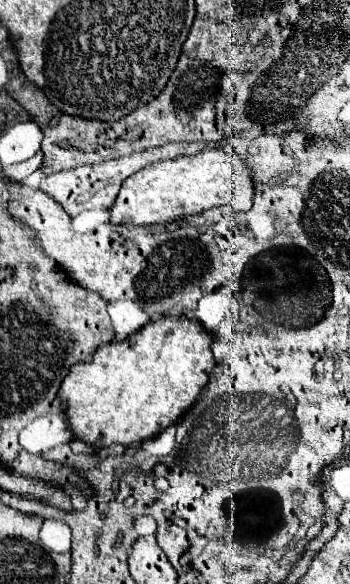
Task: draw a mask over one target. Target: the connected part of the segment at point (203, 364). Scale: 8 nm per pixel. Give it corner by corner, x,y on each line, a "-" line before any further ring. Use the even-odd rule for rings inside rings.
163,315
149,321
143,329
135,331
123,341
109,341
97,347
93,359
73,365
65,377
65,383
61,385
61,399
75,439
93,447
99,443
99,449
105,449
111,443
123,443
129,447
137,443
137,439
145,439
145,435
153,435
153,431
173,425
197,401
201,389
209,381
215,367
211,343
213,335
199,319
187,315

